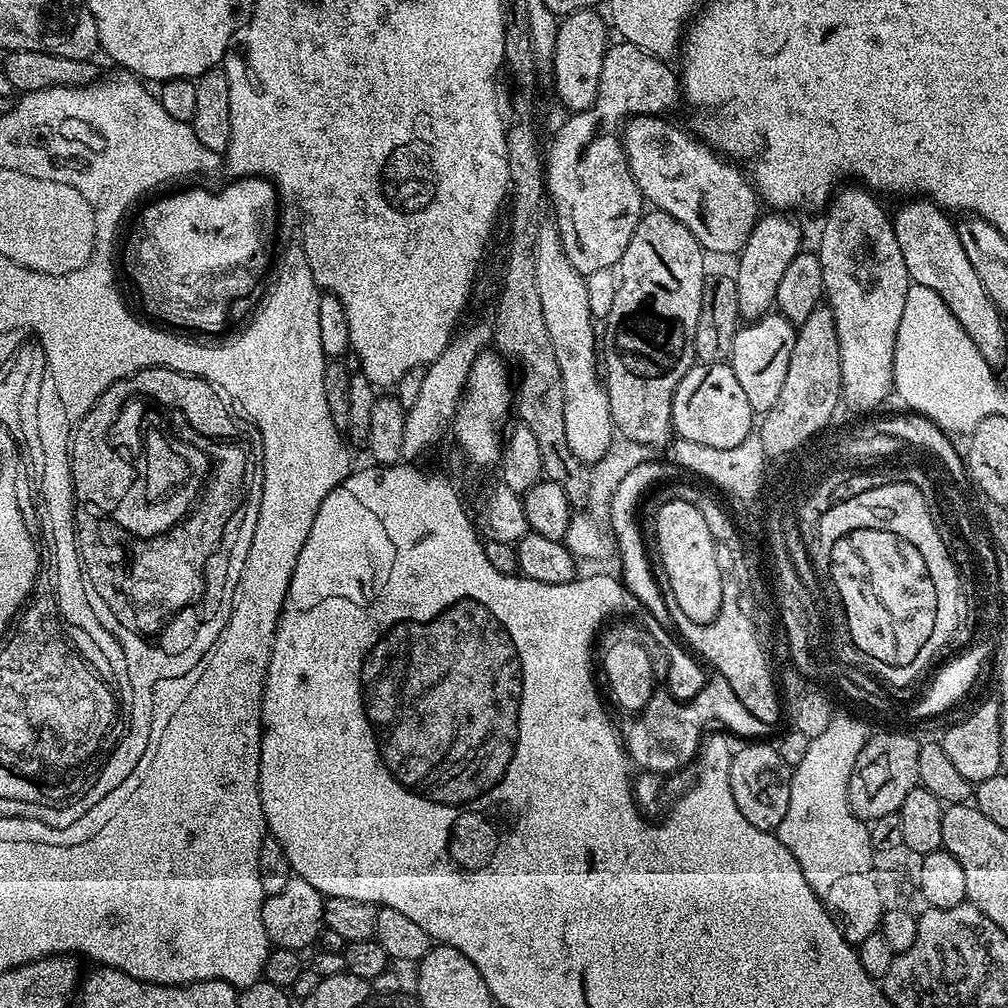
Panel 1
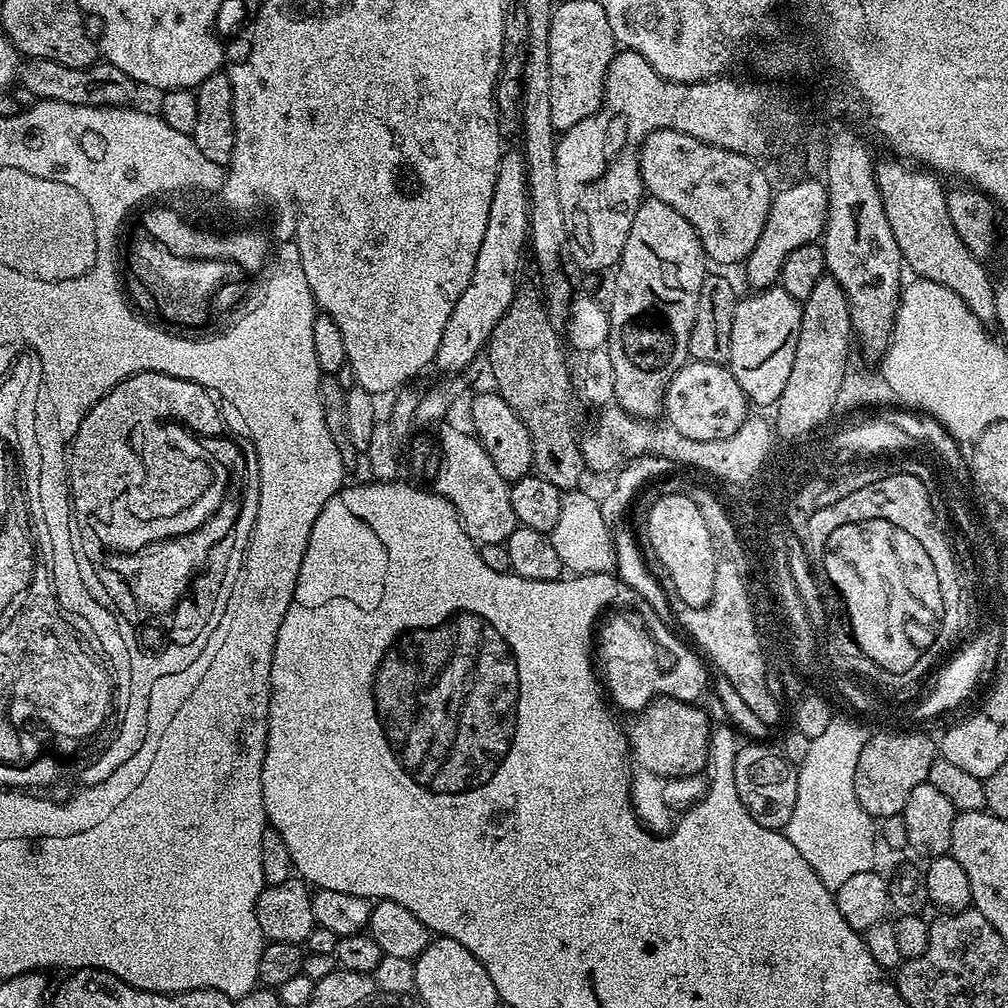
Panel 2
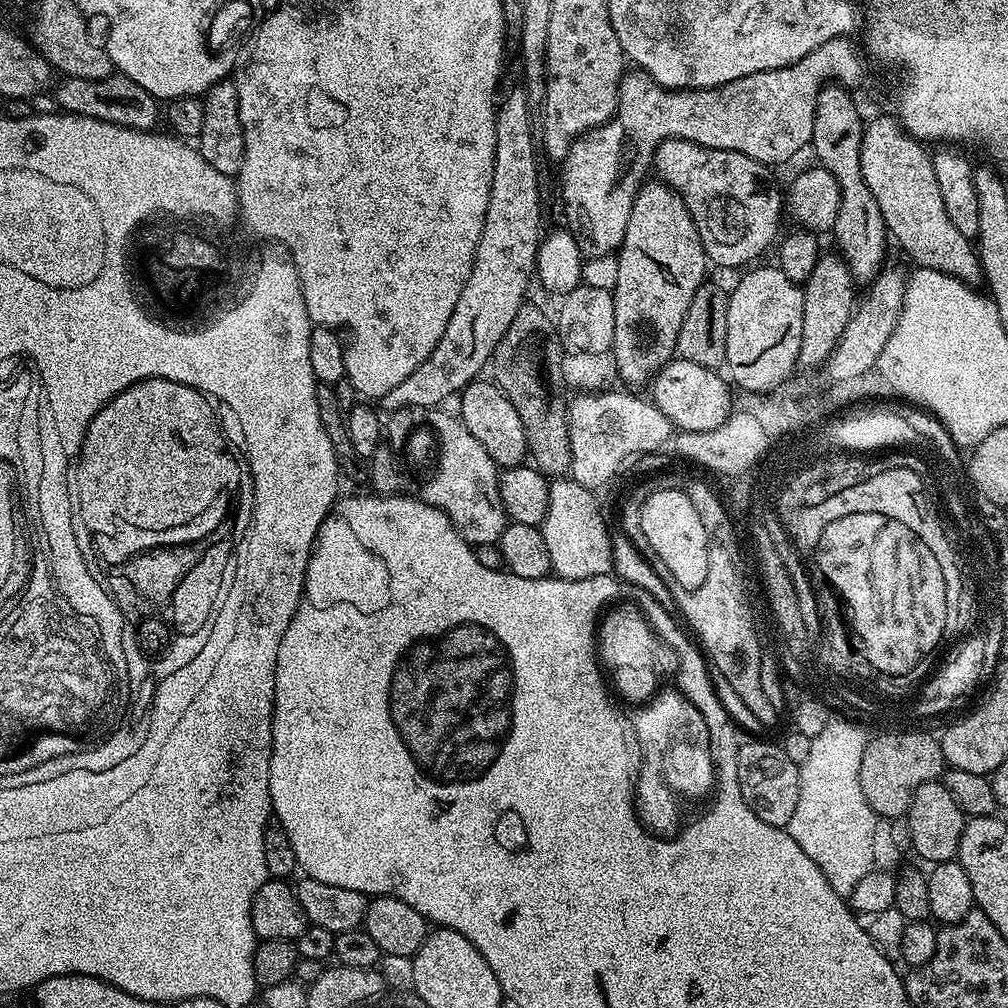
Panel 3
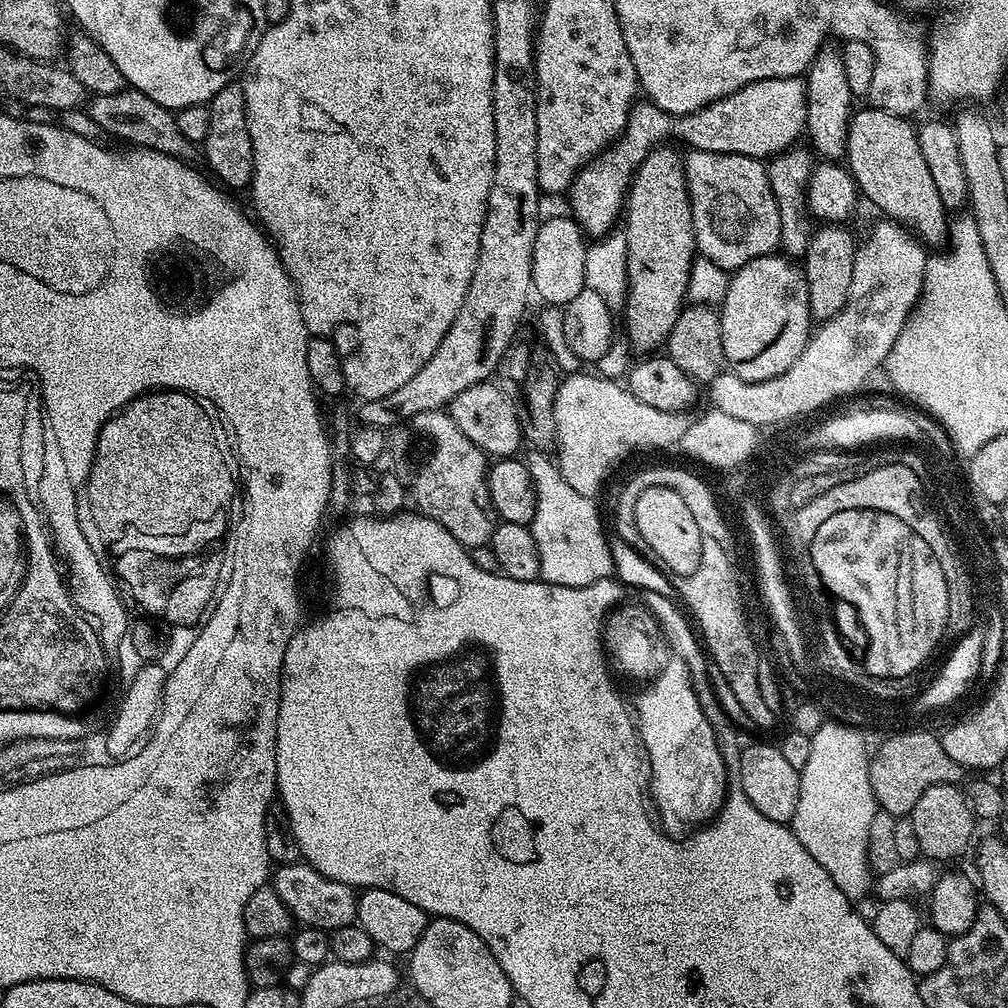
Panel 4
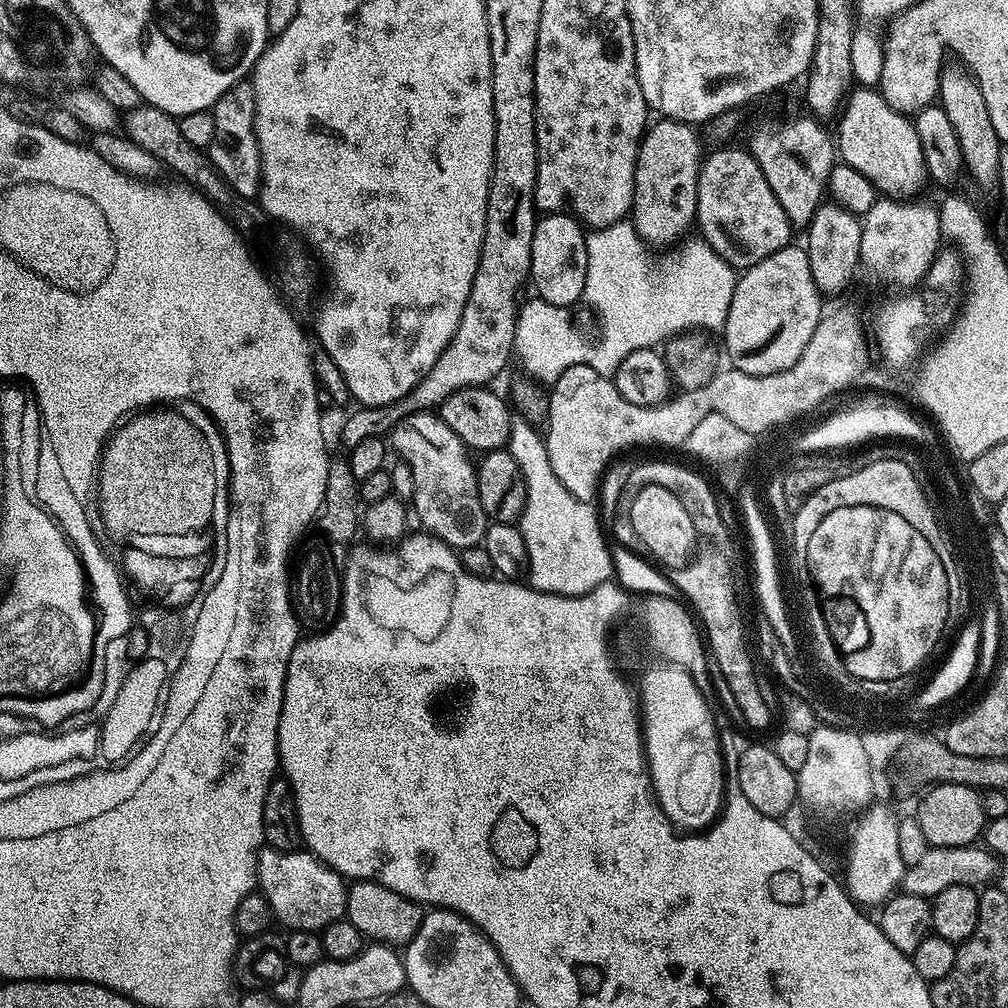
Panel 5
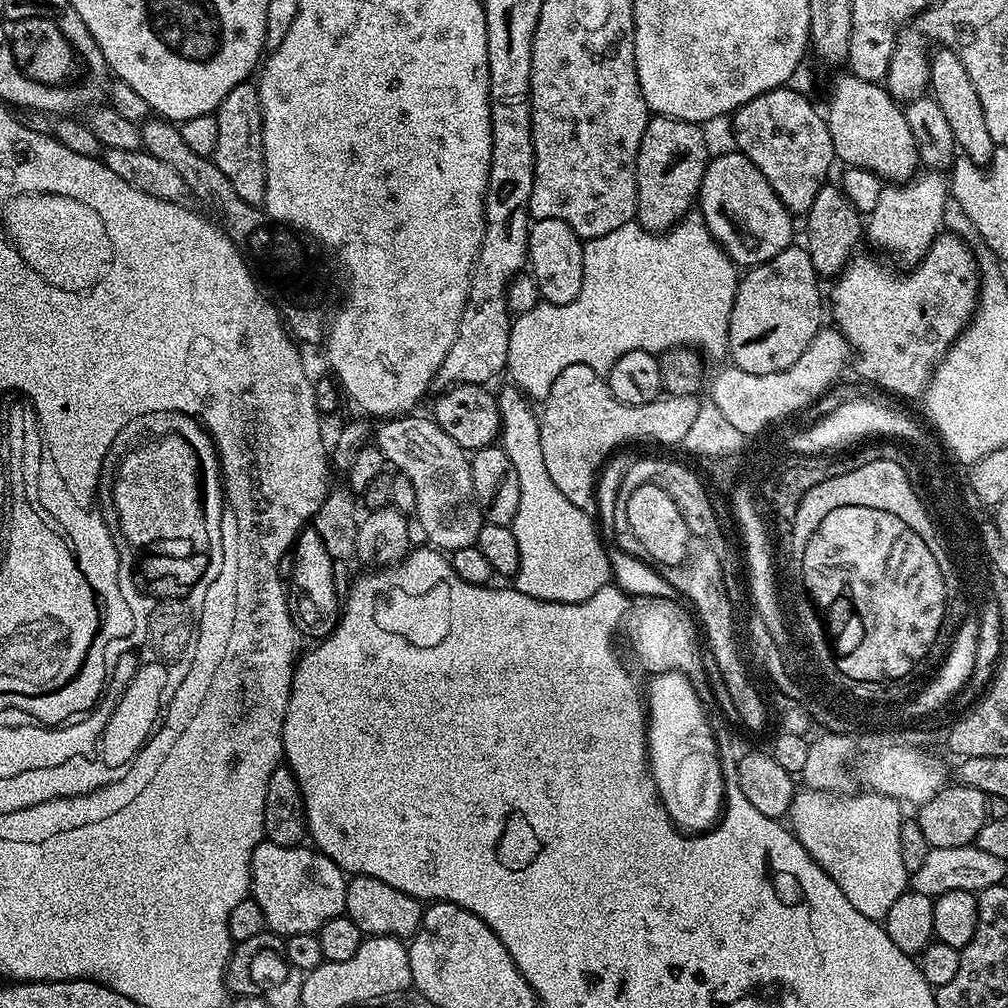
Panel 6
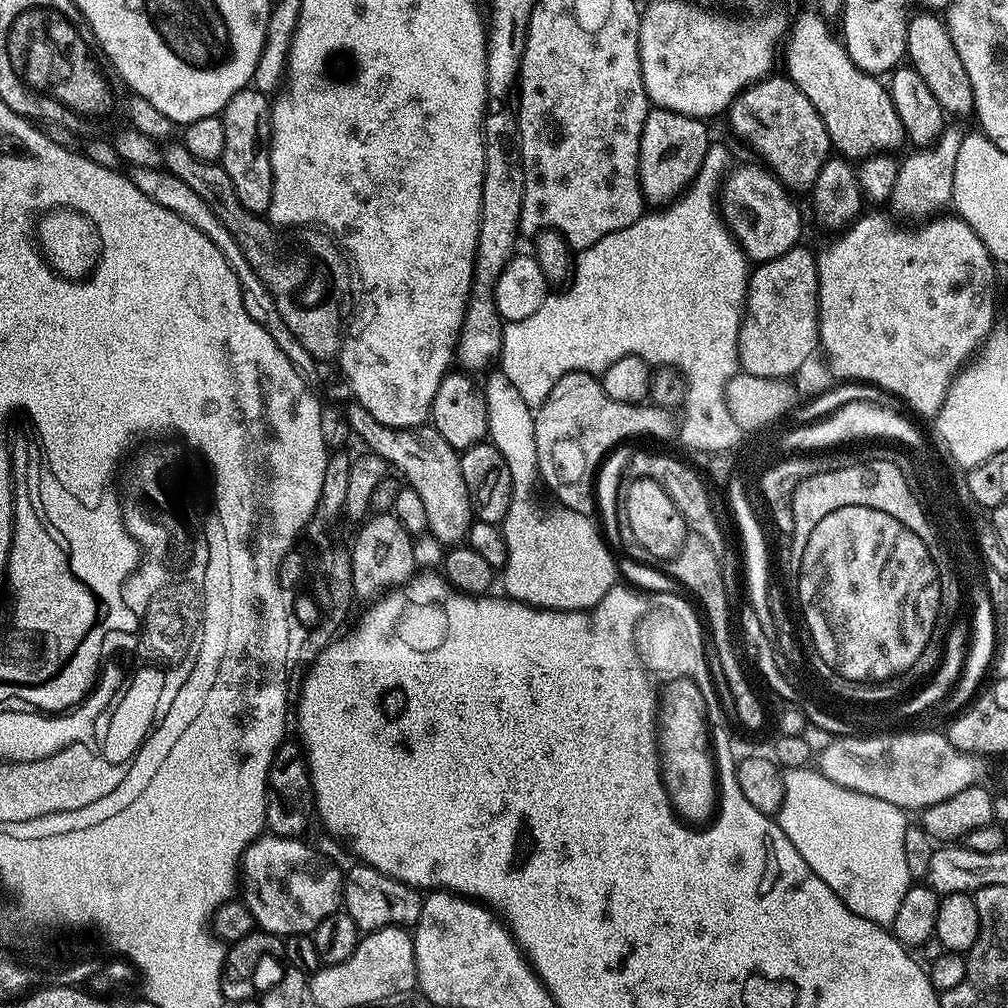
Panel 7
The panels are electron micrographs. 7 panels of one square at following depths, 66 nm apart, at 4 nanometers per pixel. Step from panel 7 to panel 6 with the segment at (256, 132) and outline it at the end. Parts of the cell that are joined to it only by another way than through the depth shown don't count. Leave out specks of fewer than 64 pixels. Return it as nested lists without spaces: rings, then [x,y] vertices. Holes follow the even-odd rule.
[[[245,82],[234,86],[214,113],[218,122],[218,146],[214,146],[211,159],[230,178],[230,186],[238,193],[238,198],[247,204],[263,205],[266,194],[266,166],[264,165],[264,143],[262,142],[262,118],[260,117],[260,89],[255,83]]]

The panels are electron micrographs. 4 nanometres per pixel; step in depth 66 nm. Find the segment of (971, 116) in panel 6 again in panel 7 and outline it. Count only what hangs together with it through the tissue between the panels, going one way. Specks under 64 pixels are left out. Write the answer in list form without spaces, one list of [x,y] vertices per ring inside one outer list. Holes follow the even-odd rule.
[[[936,14],[913,15],[908,21],[907,59],[918,74],[922,74],[922,82],[930,86],[930,94],[938,98],[945,113],[952,116],[973,115],[977,107],[974,102],[974,90],[970,86],[970,74],[966,66],[962,66],[962,58],[958,58],[958,50],[954,50],[954,42],[948,33],[948,25]]]

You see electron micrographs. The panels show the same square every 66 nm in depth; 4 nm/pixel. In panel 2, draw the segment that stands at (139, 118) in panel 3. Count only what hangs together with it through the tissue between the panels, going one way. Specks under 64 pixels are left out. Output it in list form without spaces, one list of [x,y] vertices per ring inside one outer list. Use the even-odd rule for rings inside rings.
[[[28,58],[23,61],[18,80],[19,83],[24,83],[24,88],[30,95],[36,96],[32,98],[37,101],[57,100],[71,104],[89,104],[95,108],[131,105],[138,91],[135,80],[131,80],[126,73],[118,70],[118,66],[107,62],[97,62],[89,68],[75,68],[62,66],[62,62]]]

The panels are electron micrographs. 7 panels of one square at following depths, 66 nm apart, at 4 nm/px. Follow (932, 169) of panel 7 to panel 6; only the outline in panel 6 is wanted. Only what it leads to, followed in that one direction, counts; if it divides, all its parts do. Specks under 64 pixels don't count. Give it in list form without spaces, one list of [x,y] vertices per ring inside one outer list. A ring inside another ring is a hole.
[[[924,170],[907,182],[885,186],[878,206],[867,213],[866,240],[884,252],[896,252],[904,266],[915,266],[932,250],[932,243],[941,235],[944,207],[950,204],[950,184],[939,171]]]

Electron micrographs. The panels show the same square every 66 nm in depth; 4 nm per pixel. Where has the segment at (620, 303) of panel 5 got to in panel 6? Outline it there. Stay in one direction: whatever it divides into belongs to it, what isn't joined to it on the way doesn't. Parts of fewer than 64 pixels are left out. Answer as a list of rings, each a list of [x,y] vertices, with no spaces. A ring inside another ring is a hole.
[[[699,211],[689,212],[662,233],[647,232],[638,222],[618,226],[618,230],[602,234],[602,238],[587,241],[583,249],[584,273],[578,296],[566,305],[537,302],[529,312],[517,315],[512,321],[506,372],[512,375],[511,383],[533,401],[548,399],[554,378],[566,366],[585,364],[597,374],[606,374],[627,352],[642,350],[659,354],[668,348],[685,346],[703,350],[709,357],[725,355],[730,314],[736,301],[738,268],[711,236]]]

